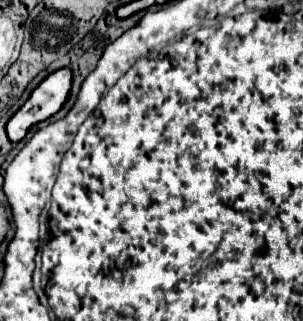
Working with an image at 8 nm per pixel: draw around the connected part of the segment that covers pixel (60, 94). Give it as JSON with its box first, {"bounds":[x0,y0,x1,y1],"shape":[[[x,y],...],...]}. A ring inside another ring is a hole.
{"bounds":[6,68,72,142],"shape":[[[60,68],[60,70],[52,72],[48,78],[44,78],[34,88],[30,98],[24,102],[24,106],[6,124],[10,140],[20,142],[34,124],[44,122],[50,116],[54,116],[68,100],[70,88],[72,88],[72,70],[70,68]]]}

